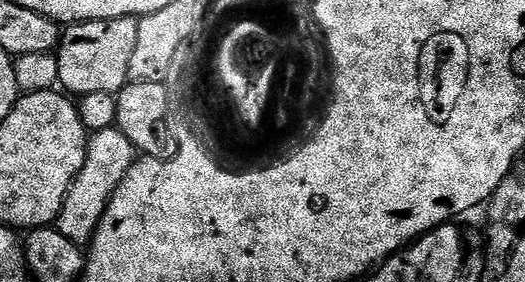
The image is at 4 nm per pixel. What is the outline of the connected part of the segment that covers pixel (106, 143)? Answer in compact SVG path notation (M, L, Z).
M116 126L93 133L87 139L84 166L80 170L80 174L76 174L56 221L57 230L60 234L64 234L64 238L68 238L79 246L85 245L89 241L98 228L100 218L104 214L116 186L120 186L124 174L128 174L135 159L136 150L132 146L132 142L128 142L128 138L124 138L124 134Z

